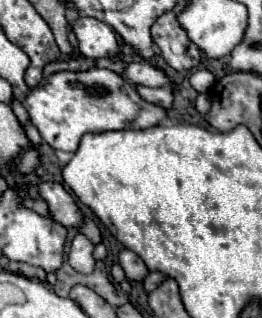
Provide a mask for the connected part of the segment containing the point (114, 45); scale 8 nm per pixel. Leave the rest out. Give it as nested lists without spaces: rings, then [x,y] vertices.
[[[80,16],[72,24],[72,32],[76,34],[80,52],[88,58],[104,58],[118,54],[118,42],[114,30],[90,16]]]

